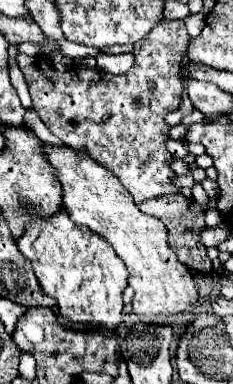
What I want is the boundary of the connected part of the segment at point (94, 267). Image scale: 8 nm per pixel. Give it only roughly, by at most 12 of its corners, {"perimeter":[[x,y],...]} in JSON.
{"perimeter":[[66,211],[18,239],[62,319],[122,321],[128,271]]}

